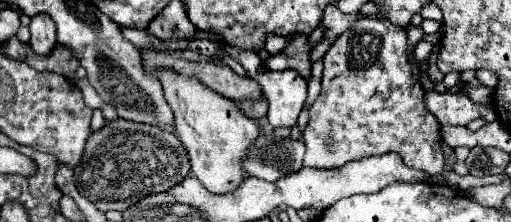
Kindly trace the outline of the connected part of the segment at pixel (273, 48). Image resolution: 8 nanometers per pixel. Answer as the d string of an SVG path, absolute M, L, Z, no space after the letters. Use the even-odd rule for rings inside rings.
M277 34L267 36L267 50L269 50L269 54L275 54L277 50L281 52L281 50L289 44L291 38L293 38L293 36L285 36L285 38L281 38L281 36L277 36Z

